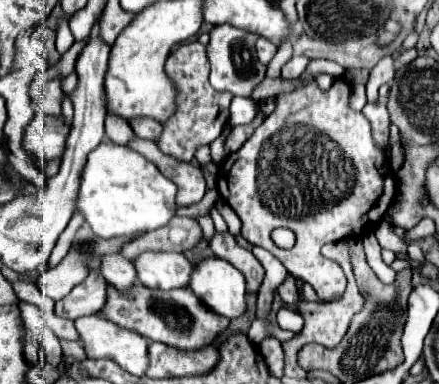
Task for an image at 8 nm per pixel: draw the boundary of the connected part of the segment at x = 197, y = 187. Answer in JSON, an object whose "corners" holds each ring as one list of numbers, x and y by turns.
{"corners":[[134,137,128,141,128,147,136,153,142,153,148,161,152,161,164,177,174,181,178,185,178,205,196,205,202,201,206,193,206,181,202,177,202,171,196,163,184,163,174,157,166,157,152,141]]}

